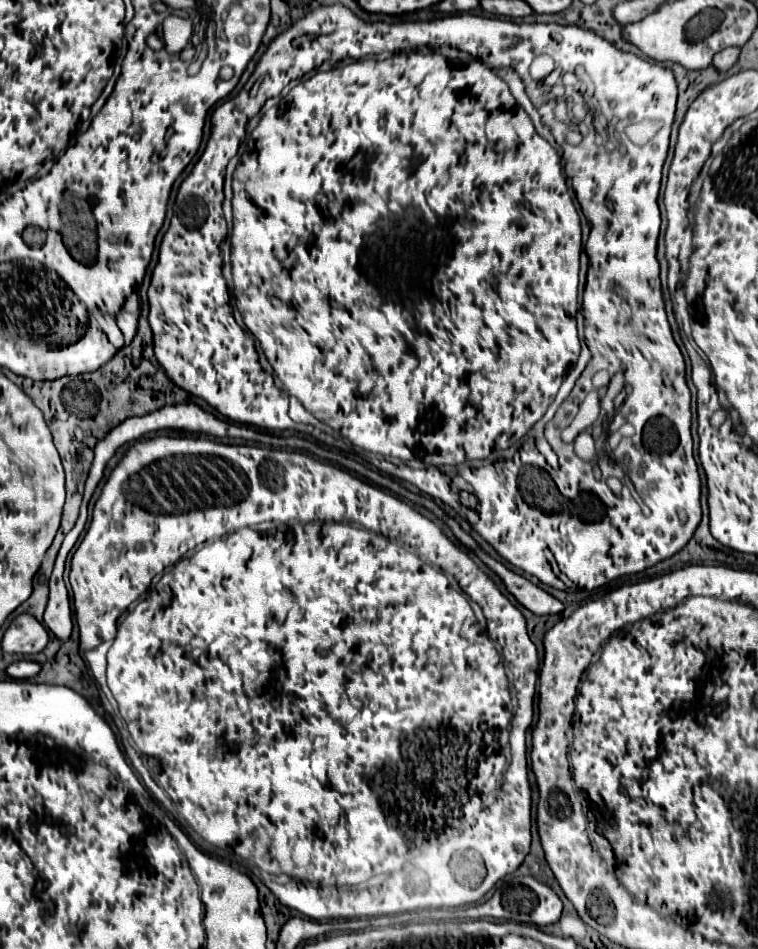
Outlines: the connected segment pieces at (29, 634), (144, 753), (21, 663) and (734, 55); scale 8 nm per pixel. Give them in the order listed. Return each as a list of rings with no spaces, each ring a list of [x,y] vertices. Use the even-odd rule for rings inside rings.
[[[31,614],[17,616],[3,636],[3,650],[9,654],[37,654],[49,642],[45,626]]]
[[[157,436],[157,438],[153,438],[153,440],[145,440],[145,442],[137,442],[137,444],[135,444],[135,446],[131,446],[131,448],[129,448],[129,450],[127,450],[127,452],[125,452],[125,456],[123,456],[123,460],[121,460],[121,462],[119,462],[119,464],[117,464],[117,468],[115,468],[115,470],[113,470],[113,472],[111,472],[111,476],[109,476],[109,480],[107,480],[107,484],[105,484],[105,486],[103,486],[103,490],[101,490],[101,496],[99,496],[99,500],[97,500],[97,502],[95,502],[95,508],[93,508],[93,520],[91,520],[91,526],[89,526],[89,530],[87,530],[87,534],[85,534],[85,538],[83,538],[83,540],[81,540],[81,544],[79,544],[79,548],[77,548],[77,550],[75,550],[75,554],[73,554],[73,564],[71,564],[71,570],[70,570],[70,572],[69,572],[69,582],[70,582],[70,584],[71,584],[71,588],[73,588],[73,602],[75,602],[75,618],[77,618],[77,624],[79,624],[79,634],[81,634],[81,646],[79,646],[79,652],[81,652],[81,654],[87,654],[87,652],[89,652],[89,651],[87,651],[87,650],[91,650],[91,648],[95,648],[95,646],[99,646],[99,644],[101,644],[101,642],[105,642],[105,640],[113,640],[113,638],[115,638],[115,634],[117,634],[117,638],[115,638],[115,642],[113,642],[113,646],[111,646],[111,648],[109,648],[109,654],[107,654],[107,662],[109,662],[109,664],[107,664],[107,688],[109,688],[109,692],[113,692],[113,702],[109,702],[109,698],[107,698],[107,696],[105,696],[105,692],[103,692],[103,688],[101,688],[101,686],[99,686],[99,682],[97,682],[97,680],[95,680],[95,683],[96,683],[96,684],[97,684],[97,687],[98,687],[98,690],[99,690],[99,698],[100,698],[100,699],[101,699],[101,702],[102,702],[102,705],[103,705],[103,704],[104,704],[104,705],[103,705],[103,706],[104,706],[104,708],[105,708],[105,710],[106,710],[106,711],[107,711],[107,712],[108,712],[108,713],[110,713],[110,711],[109,711],[109,709],[110,709],[110,710],[111,710],[111,708],[110,708],[110,707],[108,707],[108,706],[109,706],[109,705],[108,705],[108,704],[110,704],[110,703],[112,703],[112,704],[115,704],[115,703],[117,703],[117,705],[118,705],[118,708],[119,708],[119,712],[121,712],[121,716],[122,716],[122,718],[115,718],[115,719],[114,719],[114,720],[113,720],[113,721],[114,721],[114,723],[115,723],[115,725],[117,725],[117,727],[118,727],[118,731],[119,731],[119,734],[120,734],[120,738],[121,738],[121,741],[120,741],[120,742],[121,742],[121,745],[122,745],[122,747],[123,747],[123,748],[124,748],[124,753],[125,753],[125,755],[126,755],[126,758],[127,758],[127,759],[128,759],[128,760],[129,760],[129,763],[130,763],[130,764],[131,764],[131,766],[132,766],[132,768],[133,768],[133,770],[134,770],[134,771],[135,771],[135,773],[136,773],[136,774],[137,774],[137,775],[138,775],[138,776],[139,776],[139,778],[140,778],[140,779],[141,779],[141,780],[143,780],[143,784],[144,784],[144,785],[145,785],[145,787],[146,787],[146,788],[147,788],[147,790],[148,790],[148,791],[149,791],[149,792],[150,792],[150,794],[151,794],[151,795],[152,795],[152,796],[153,796],[153,797],[154,797],[154,799],[155,799],[155,800],[157,800],[157,802],[158,802],[158,803],[159,803],[159,804],[160,804],[160,805],[161,805],[161,806],[162,806],[162,807],[163,807],[163,808],[164,808],[164,809],[165,809],[165,810],[166,810],[166,811],[167,811],[167,812],[168,812],[168,813],[169,813],[169,815],[170,815],[170,816],[171,816],[171,817],[172,817],[172,818],[173,818],[173,819],[174,819],[174,820],[176,820],[176,822],[178,822],[178,823],[180,823],[180,822],[181,822],[181,818],[183,818],[183,821],[182,821],[182,822],[186,822],[186,823],[188,823],[188,822],[189,822],[189,826],[191,826],[191,828],[193,828],[193,830],[195,830],[195,832],[197,832],[197,834],[199,834],[199,836],[201,836],[201,838],[203,838],[203,840],[207,840],[207,842],[209,842],[209,844],[213,844],[213,846],[217,846],[217,848],[222,848],[222,849],[226,849],[226,848],[227,848],[227,849],[229,849],[229,848],[231,848],[231,850],[233,850],[233,852],[235,852],[235,855],[236,855],[236,856],[239,856],[239,858],[240,858],[240,857],[241,857],[241,860],[243,860],[243,863],[245,863],[245,866],[246,866],[246,868],[247,868],[247,869],[248,869],[248,871],[250,871],[250,872],[252,872],[252,871],[253,871],[253,873],[254,873],[254,875],[256,875],[256,876],[257,876],[257,877],[258,877],[258,878],[259,878],[259,879],[260,879],[260,880],[261,880],[261,881],[262,881],[262,882],[263,882],[263,883],[264,883],[264,884],[265,884],[265,882],[266,882],[266,881],[268,881],[268,880],[274,880],[274,881],[276,881],[276,882],[277,882],[277,883],[280,883],[280,884],[273,884],[273,893],[272,893],[272,894],[275,894],[275,896],[277,896],[277,898],[279,898],[279,902],[281,902],[281,904],[283,904],[283,906],[289,906],[289,908],[293,908],[293,910],[297,910],[297,912],[301,912],[301,914],[305,914],[305,916],[309,916],[309,918],[313,918],[313,920],[335,920],[335,918],[363,918],[363,916],[383,916],[383,914],[401,914],[401,912],[413,912],[413,910],[427,910],[427,908],[455,908],[455,906],[463,906],[463,904],[475,904],[475,902],[479,902],[479,900],[481,900],[481,898],[483,898],[483,896],[485,896],[485,894],[487,894],[487,892],[489,892],[489,890],[491,890],[491,888],[493,888],[493,886],[495,886],[495,884],[497,884],[497,882],[499,882],[499,880],[501,880],[501,878],[503,878],[503,876],[505,876],[505,874],[511,874],[511,872],[515,872],[515,870],[517,870],[517,868],[519,868],[519,864],[521,864],[521,862],[523,862],[523,858],[525,858],[525,856],[527,856],[527,852],[529,852],[529,846],[531,846],[531,788],[529,788],[529,780],[527,780],[527,756],[525,756],[525,732],[527,732],[527,728],[529,728],[529,724],[531,724],[531,722],[533,722],[533,696],[535,696],[535,682],[537,682],[537,670],[539,670],[539,658],[537,658],[537,648],[535,648],[535,644],[533,644],[533,642],[531,642],[531,638],[529,638],[529,634],[527,634],[527,624],[525,624],[525,618],[523,618],[523,614],[521,614],[521,612],[519,612],[519,608],[517,608],[517,606],[513,606],[513,604],[511,604],[511,602],[509,602],[509,600],[507,600],[507,596],[503,596],[503,594],[501,594],[501,590],[499,590],[499,588],[497,588],[497,586],[495,586],[495,582],[493,582],[493,580],[491,580],[491,578],[489,578],[489,576],[487,576],[487,574],[485,574],[485,572],[483,572],[483,570],[479,570],[479,568],[477,568],[477,564],[475,564],[475,562],[473,562],[473,560],[471,560],[471,558],[469,558],[469,556],[467,556],[467,554],[465,554],[465,552],[463,552],[463,550],[459,550],[459,548],[457,548],[457,546],[455,546],[455,544],[453,544],[453,542],[451,542],[451,540],[449,540],[449,538],[447,538],[447,536],[445,536],[445,534],[443,534],[443,532],[441,532],[441,530],[439,530],[439,526],[435,526],[435,524],[433,524],[433,522],[431,522],[431,520],[429,520],[429,518],[425,518],[425,516],[421,516],[421,514],[419,514],[419,512],[417,512],[417,510],[413,510],[413,508],[411,508],[411,506],[409,506],[409,504],[405,504],[405,502],[403,502],[403,500],[399,500],[399,498],[395,498],[395,496],[391,496],[391,494],[389,494],[389,492],[385,492],[385,490],[381,490],[381,488],[377,488],[377,486],[373,486],[373,484],[369,484],[369,482],[363,482],[363,480],[359,480],[359,478],[355,478],[355,476],[353,476],[353,474],[349,474],[349,472],[347,472],[347,470],[344,470],[344,469],[342,469],[342,468],[340,468],[340,467],[337,467],[337,466],[336,466],[336,465],[335,465],[335,464],[332,464],[332,465],[331,465],[331,464],[328,464],[328,463],[324,463],[324,462],[321,462],[321,461],[320,461],[320,460],[319,460],[319,459],[315,459],[315,458],[313,458],[313,456],[305,456],[305,454],[303,454],[303,452],[289,452],[289,450],[277,450],[277,448],[269,448],[269,446],[243,446],[243,444],[241,444],[241,446],[233,446],[233,444],[221,444],[221,442],[215,442],[215,440],[207,440],[207,438],[167,438],[167,436]],[[263,522],[275,522],[275,526],[273,526],[273,528],[269,528],[269,530],[267,530],[267,532],[259,532],[259,530],[255,530],[255,528],[253,528],[253,526],[261,526],[261,524],[263,524]],[[207,540],[213,540],[213,542],[209,542],[209,544],[205,544],[205,546],[201,546],[201,548],[197,548],[197,550],[195,550],[195,552],[189,552],[189,550],[193,550],[193,548],[195,548],[195,546],[197,546],[197,544],[203,544],[203,542],[207,542]],[[445,572],[447,572],[447,574],[451,574],[451,576],[453,576],[453,578],[455,578],[455,580],[457,580],[457,584],[459,584],[459,590],[455,590],[455,588],[453,588],[453,586],[451,586],[451,584],[449,584],[449,578],[447,578],[447,574],[445,574]],[[157,574],[163,574],[163,576],[161,576],[161,578],[159,578],[159,582],[157,582],[157,586],[155,586],[155,590],[151,590],[151,592],[149,592],[149,594],[147,594],[147,596],[143,596],[143,600],[139,600],[139,604],[137,604],[137,606],[135,606],[135,608],[133,608],[133,610],[131,610],[131,612],[129,612],[129,614],[127,614],[127,616],[125,616],[125,620],[123,620],[123,622],[121,622],[121,626],[119,626],[119,632],[117,632],[117,620],[119,620],[119,616],[121,616],[121,614],[123,614],[123,612],[125,612],[125,610],[127,610],[127,608],[129,608],[129,606],[131,606],[131,604],[133,604],[133,602],[135,602],[135,600],[137,600],[137,598],[139,598],[139,596],[141,596],[141,594],[145,594],[145,592],[147,592],[147,590],[149,590],[149,584],[151,584],[151,580],[153,580],[153,578],[155,578],[155,576],[157,576]],[[461,590],[463,590],[463,592],[465,592],[465,594],[467,594],[467,596],[469,596],[469,600],[473,600],[473,602],[477,602],[477,604],[479,604],[479,606],[481,606],[481,610],[483,610],[483,614],[485,614],[485,618],[487,618],[487,634],[489,634],[489,636],[485,636],[485,632],[483,632],[483,628],[481,628],[481,626],[479,626],[479,624],[477,624],[477,620],[475,620],[475,614],[473,614],[473,610],[471,610],[471,606],[469,606],[469,600],[467,600],[467,596],[463,596],[463,592],[461,592]],[[503,666],[506,666],[506,667],[507,667],[507,670],[508,670],[508,671],[509,671],[509,673],[510,673],[510,676],[511,676],[511,678],[513,678],[513,681],[511,681],[511,684],[512,684],[512,688],[513,688],[513,690],[514,690],[514,692],[515,692],[515,695],[516,695],[516,697],[517,697],[517,710],[516,710],[516,712],[515,712],[515,714],[514,714],[514,716],[513,716],[513,714],[509,714],[509,704],[511,704],[511,688],[509,688],[509,680],[507,680],[507,674],[505,674],[505,668],[503,668]],[[511,720],[512,720],[512,728],[511,728],[511,730],[510,730],[510,732],[507,732],[507,724],[509,724],[509,722],[511,722]],[[507,744],[510,744],[510,748],[511,748],[511,764],[509,764],[509,766],[507,766],[507,768],[505,768],[505,762],[507,762],[507,760],[505,760],[505,754],[503,754],[503,748],[505,748],[505,746],[507,746]],[[405,760],[409,760],[409,768],[405,768],[405,764],[403,764],[403,762],[405,762]],[[401,766],[403,766],[403,768],[405,768],[405,772],[401,772],[401,776],[397,776],[397,780],[395,780],[395,776],[391,776],[391,774],[395,774],[395,772],[399,772],[399,770],[401,770]],[[493,780],[501,780],[501,786],[499,786],[499,788],[497,788],[497,784],[493,784]],[[465,848],[471,848],[471,850],[477,850],[477,852],[479,852],[479,854],[481,854],[481,858],[483,858],[483,864],[485,864],[485,876],[483,876],[483,878],[479,878],[479,880],[477,880],[477,882],[475,882],[475,880],[471,880],[471,884],[463,884],[463,882],[459,882],[459,880],[457,880],[457,878],[455,878],[455,876],[453,876],[453,872],[451,872],[451,866],[449,866],[449,860],[451,860],[451,856],[453,856],[453,852],[455,852],[455,850],[465,850]],[[291,879],[295,879],[295,880],[297,880],[297,882],[301,882],[301,886],[299,886],[299,888],[283,888],[283,886],[281,886],[281,884],[287,884],[287,882],[289,882],[289,881],[290,881],[290,880],[291,880]]]
[[[17,660],[7,668],[7,674],[11,678],[17,678],[17,680],[35,678],[39,672],[41,672],[41,664],[33,662],[33,660]]]
[[[731,46],[731,48],[725,48],[725,50],[717,52],[717,56],[713,58],[713,66],[717,66],[717,70],[721,70],[721,72],[729,70],[729,68],[737,62],[739,52],[741,52],[741,48],[739,48],[739,46],[737,46],[737,48],[735,48],[735,46]]]

